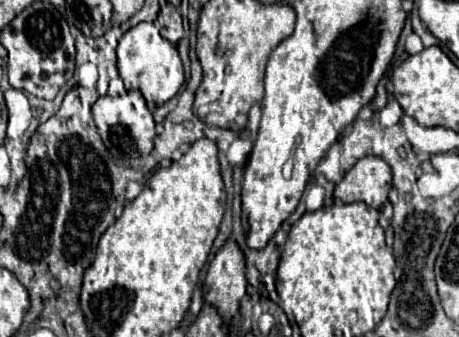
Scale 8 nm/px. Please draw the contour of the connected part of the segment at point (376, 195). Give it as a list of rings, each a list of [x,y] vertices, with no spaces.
[[[377,156],[361,158],[335,186],[335,198],[345,204],[365,202],[373,208],[381,208],[387,202],[391,190],[391,168]]]

